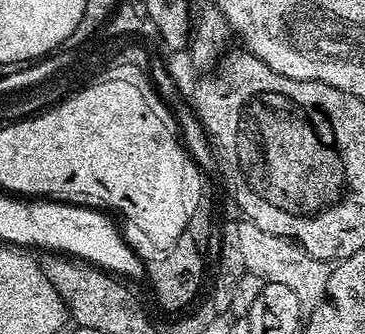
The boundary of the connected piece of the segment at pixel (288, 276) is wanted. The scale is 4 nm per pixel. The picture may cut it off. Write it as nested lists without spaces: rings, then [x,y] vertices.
[[[243,220],[238,225],[246,273],[261,276],[264,283],[285,284],[285,288],[290,288],[297,295],[304,315],[312,314],[323,303],[323,297],[327,294],[329,276],[333,269],[332,263],[315,258],[299,243],[292,242],[290,238],[282,238],[273,232],[265,232],[257,228],[257,224]]]

